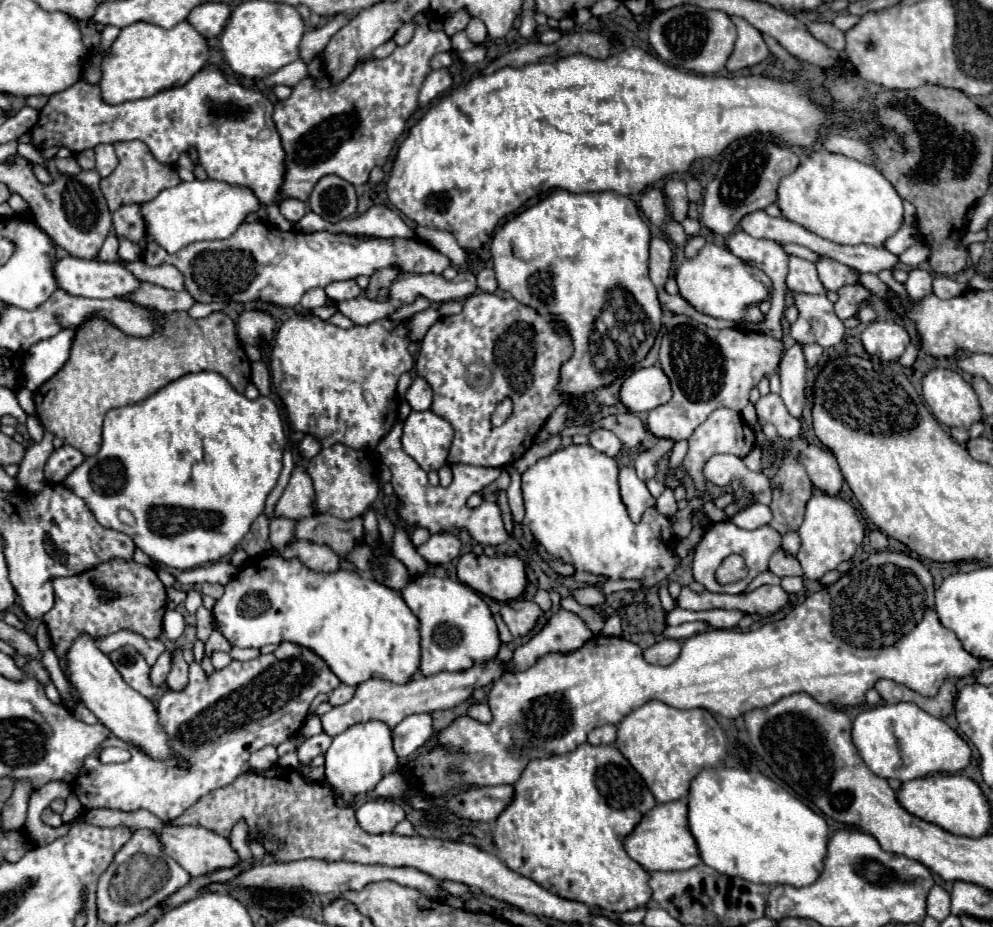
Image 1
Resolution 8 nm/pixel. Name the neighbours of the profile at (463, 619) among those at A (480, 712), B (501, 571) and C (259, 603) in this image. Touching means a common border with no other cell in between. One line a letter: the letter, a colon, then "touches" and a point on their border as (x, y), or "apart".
A: apart
B: touches (472, 588)
C: touches (418, 627)

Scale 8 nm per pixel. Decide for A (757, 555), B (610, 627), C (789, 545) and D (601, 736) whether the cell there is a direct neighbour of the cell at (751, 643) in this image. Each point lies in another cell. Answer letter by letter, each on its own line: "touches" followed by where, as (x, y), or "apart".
A: apart
B: touches (611, 635)
C: apart
D: touches (598, 727)

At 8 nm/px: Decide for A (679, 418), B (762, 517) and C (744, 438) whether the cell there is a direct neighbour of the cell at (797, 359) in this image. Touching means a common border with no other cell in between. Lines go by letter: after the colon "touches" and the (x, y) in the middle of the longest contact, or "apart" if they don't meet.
A: touches (779, 360)
B: apart
C: apart

